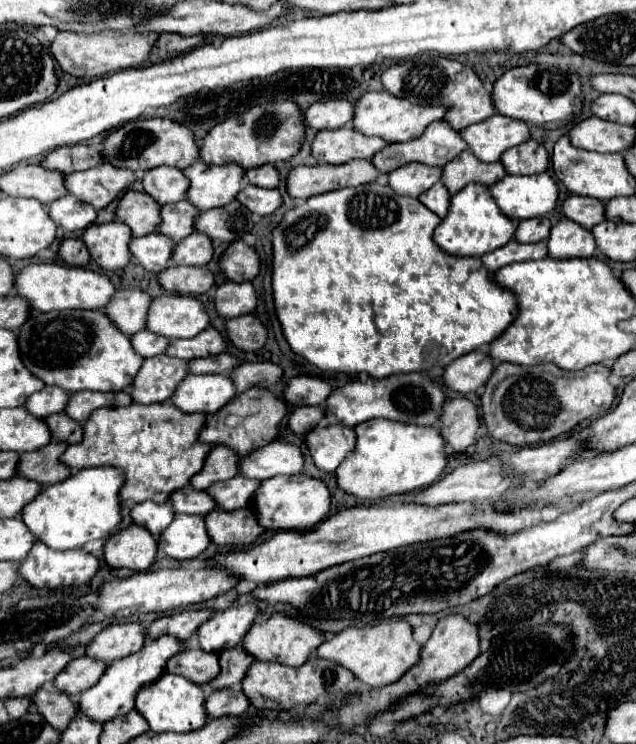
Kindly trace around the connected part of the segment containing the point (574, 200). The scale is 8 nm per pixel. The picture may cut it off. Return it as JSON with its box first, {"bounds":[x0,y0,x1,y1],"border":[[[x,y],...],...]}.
{"bounds":[562,194,604,228],"border":[[[570,194],[562,202],[562,216],[580,224],[582,228],[592,228],[594,224],[604,222],[604,202]]]}

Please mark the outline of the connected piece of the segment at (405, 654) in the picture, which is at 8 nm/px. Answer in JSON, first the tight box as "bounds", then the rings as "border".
{"bounds":[318,618,422,688],"border":[[[398,618],[376,626],[346,628],[334,638],[322,642],[318,646],[318,656],[336,660],[344,668],[352,670],[362,684],[370,688],[382,688],[386,684],[398,682],[414,664],[418,664],[420,650],[422,646],[412,638],[412,626],[406,620]]]}

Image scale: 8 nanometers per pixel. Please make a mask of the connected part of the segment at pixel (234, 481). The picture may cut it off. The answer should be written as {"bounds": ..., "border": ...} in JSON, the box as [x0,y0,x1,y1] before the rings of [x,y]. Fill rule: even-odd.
{"bounds":[206,476,260,510],"border":[[[234,476],[230,480],[224,480],[222,484],[212,484],[210,488],[206,488],[206,494],[214,498],[218,508],[236,510],[236,508],[246,508],[250,504],[258,484],[260,484],[258,480]]]}

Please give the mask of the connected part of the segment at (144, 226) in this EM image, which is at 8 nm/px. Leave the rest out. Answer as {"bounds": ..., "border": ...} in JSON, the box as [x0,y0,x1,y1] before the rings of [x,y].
{"bounds":[116,190,160,236],"border":[[[128,190],[118,200],[116,220],[130,226],[132,236],[144,236],[156,230],[160,222],[160,206],[146,192]]]}

